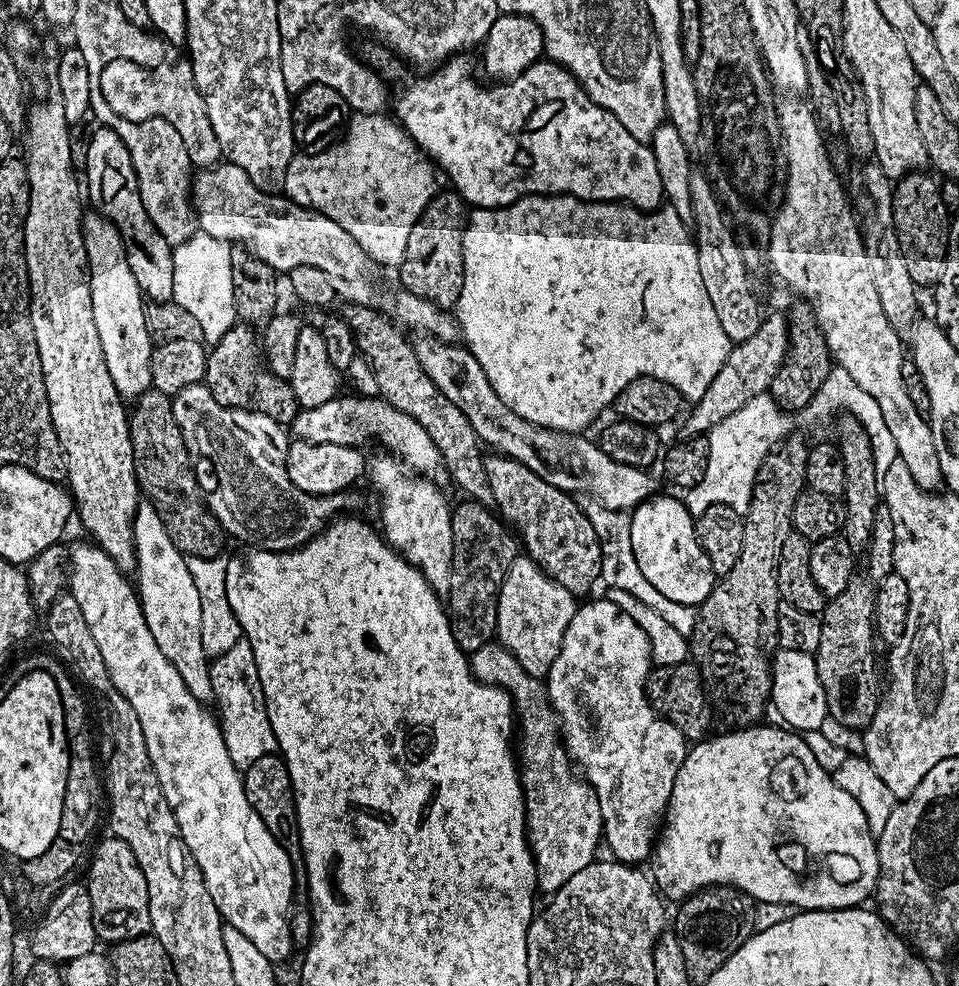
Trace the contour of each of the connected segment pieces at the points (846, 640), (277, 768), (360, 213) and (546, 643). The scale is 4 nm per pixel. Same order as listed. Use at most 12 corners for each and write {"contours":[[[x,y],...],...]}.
{"contours":[[[875,579],[825,603],[814,654],[829,716],[867,728],[882,703]],[[279,755],[243,769],[246,798],[292,867],[292,943],[312,943],[312,905],[292,779]],[[353,115],[293,155],[283,195],[395,269],[433,165],[395,119]],[[527,554],[498,598],[496,636],[547,677],[577,597]]]}

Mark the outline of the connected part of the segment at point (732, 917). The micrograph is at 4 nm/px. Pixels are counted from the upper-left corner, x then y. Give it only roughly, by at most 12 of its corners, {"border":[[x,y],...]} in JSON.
{"border":[[714,886],[679,903],[687,968],[717,968],[756,932],[755,901]]}

